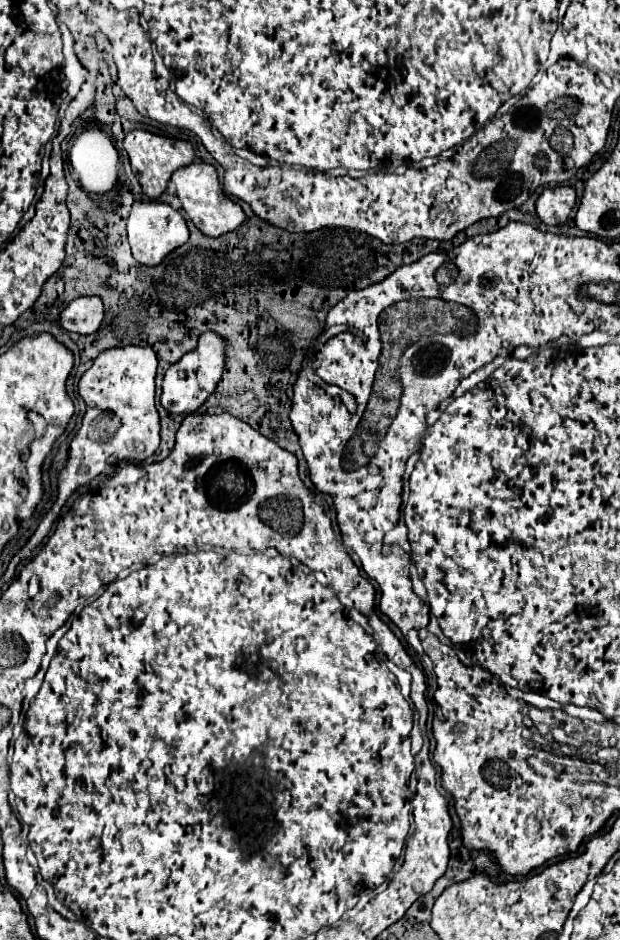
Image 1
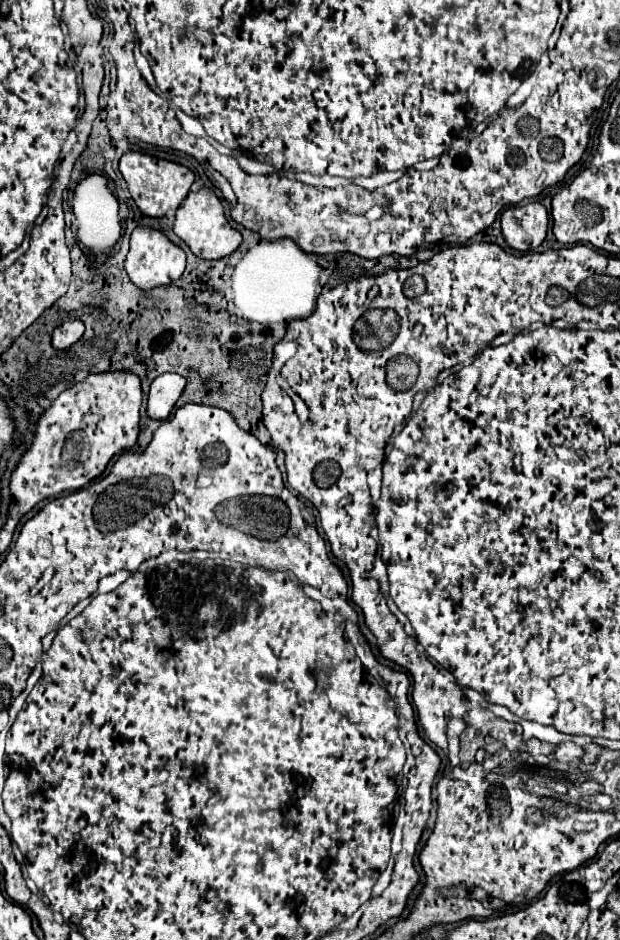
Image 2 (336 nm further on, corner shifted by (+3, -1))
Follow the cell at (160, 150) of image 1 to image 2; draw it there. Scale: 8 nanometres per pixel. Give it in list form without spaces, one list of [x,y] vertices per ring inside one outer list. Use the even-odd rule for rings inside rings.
[[[141,151],[123,153],[123,157],[119,161],[119,171],[123,173],[123,177],[127,181],[133,201],[149,217],[163,217],[169,209],[175,209],[177,205],[181,205],[181,201],[189,193],[193,179],[195,179],[191,169],[187,169],[179,163],[167,161],[167,159],[155,159]]]

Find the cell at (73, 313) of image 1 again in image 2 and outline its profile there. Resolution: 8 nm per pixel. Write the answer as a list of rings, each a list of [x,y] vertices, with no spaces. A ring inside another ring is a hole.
[[[77,319],[59,325],[53,331],[53,347],[55,349],[69,349],[73,343],[77,343],[83,337],[83,331],[85,331],[85,325]]]

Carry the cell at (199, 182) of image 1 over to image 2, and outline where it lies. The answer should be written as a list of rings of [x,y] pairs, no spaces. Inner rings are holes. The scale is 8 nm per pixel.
[[[201,187],[195,193],[191,191],[183,199],[183,203],[177,207],[173,231],[201,259],[221,259],[225,255],[231,255],[241,245],[241,233],[229,225],[219,197],[215,195],[213,189],[207,189],[207,187]]]

